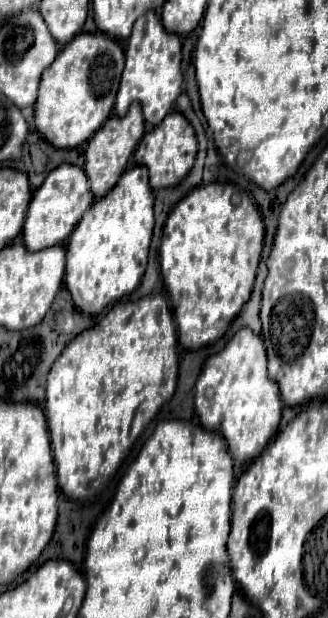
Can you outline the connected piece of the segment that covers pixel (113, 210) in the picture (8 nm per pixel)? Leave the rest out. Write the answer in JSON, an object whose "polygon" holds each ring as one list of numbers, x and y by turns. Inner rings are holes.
{"polygon":[[138,165,128,169,116,187,96,201,80,219,66,247,64,285,78,311,100,315,108,305,130,295,146,269,148,247,154,227,154,195,148,185,148,169]]}

